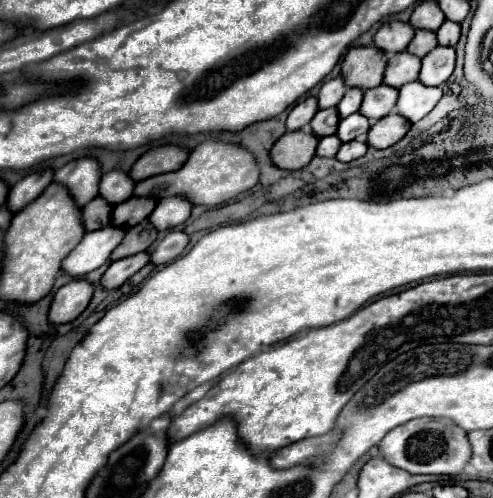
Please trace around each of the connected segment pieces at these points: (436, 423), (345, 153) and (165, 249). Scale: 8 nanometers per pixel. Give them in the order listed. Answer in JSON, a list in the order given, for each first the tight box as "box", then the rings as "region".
[{"box":[378,418,472,476],"region":[[[414,418],[390,430],[378,444],[382,458],[410,474],[446,474],[456,476],[468,464],[472,450],[466,432],[446,418]]]},{"box":[336,140,368,162],"region":[[[350,140],[350,142],[344,142],[336,154],[336,158],[340,162],[350,162],[350,160],[356,160],[360,156],[364,156],[368,150],[368,144],[362,142],[362,140]]]},{"box":[152,230,190,264],"region":[[[172,230],[164,236],[164,240],[156,246],[156,250],[152,252],[152,262],[154,264],[168,264],[172,260],[176,260],[188,246],[190,236],[182,230]]]}]

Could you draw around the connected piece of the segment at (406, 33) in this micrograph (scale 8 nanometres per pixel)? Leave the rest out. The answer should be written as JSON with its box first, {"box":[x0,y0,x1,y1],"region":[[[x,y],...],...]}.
{"box":[374,20,414,52],"region":[[[392,20],[378,28],[374,36],[374,44],[384,52],[402,52],[410,44],[414,36],[414,28],[408,22]]]}

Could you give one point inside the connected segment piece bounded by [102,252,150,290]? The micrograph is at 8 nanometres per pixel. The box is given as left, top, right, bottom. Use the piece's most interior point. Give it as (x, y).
(119, 271)

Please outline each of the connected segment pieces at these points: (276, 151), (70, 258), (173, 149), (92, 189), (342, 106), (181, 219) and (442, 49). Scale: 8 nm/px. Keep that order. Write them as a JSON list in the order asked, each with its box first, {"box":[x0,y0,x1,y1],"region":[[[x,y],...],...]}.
[{"box":[272,130,318,170],"region":[[[296,130],[296,132],[286,132],[278,142],[272,146],[272,162],[278,168],[286,170],[298,170],[304,168],[318,146],[318,136],[310,130]]]},{"box":[62,224,126,278],"region":[[[114,224],[104,226],[96,232],[86,232],[84,240],[64,258],[62,270],[78,278],[100,268],[104,262],[108,262],[108,256],[114,252],[120,240],[124,240],[124,236],[126,230]]]},{"box":[130,144,190,182],"region":[[[176,144],[154,146],[136,160],[136,164],[130,170],[130,176],[134,182],[138,182],[156,174],[174,172],[188,160],[188,156],[190,150],[184,146],[176,146]]]},{"box":[54,156,100,206],"region":[[[92,156],[72,160],[54,174],[54,180],[64,184],[72,192],[78,206],[84,206],[98,196],[100,162]]]},{"box":[338,88,364,118],"region":[[[348,88],[348,90],[346,90],[344,98],[342,98],[340,104],[338,104],[340,118],[346,118],[346,116],[350,116],[350,114],[354,114],[354,112],[360,110],[362,94],[364,94],[364,90],[360,90],[360,88]]]},{"box":[150,196,194,232],"region":[[[168,196],[164,200],[160,200],[154,208],[154,212],[150,214],[150,222],[162,232],[162,230],[170,230],[176,228],[180,224],[184,224],[190,218],[194,204],[184,198],[184,196]]]},{"box":[420,46,456,86],"region":[[[436,46],[432,52],[428,52],[422,58],[422,70],[420,70],[420,82],[426,86],[440,86],[446,82],[454,70],[456,52],[452,46]]]}]

